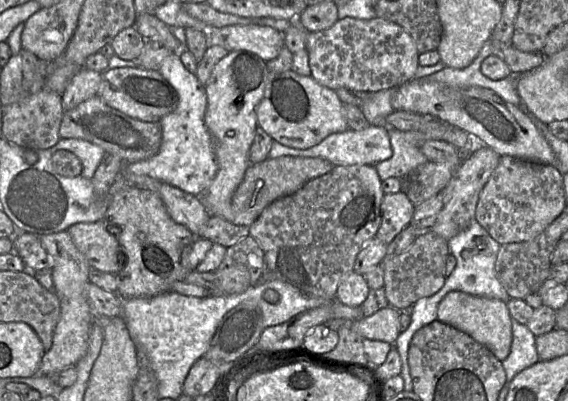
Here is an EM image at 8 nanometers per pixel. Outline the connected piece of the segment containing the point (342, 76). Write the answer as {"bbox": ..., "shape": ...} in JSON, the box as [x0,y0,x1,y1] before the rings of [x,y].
{"bbox":[307,16,418,92],"shape":[[[376,16],[370,20],[343,18],[330,28],[307,35],[310,76],[332,90],[346,87],[378,92],[395,89],[415,78],[418,52],[411,36],[396,23]]]}

